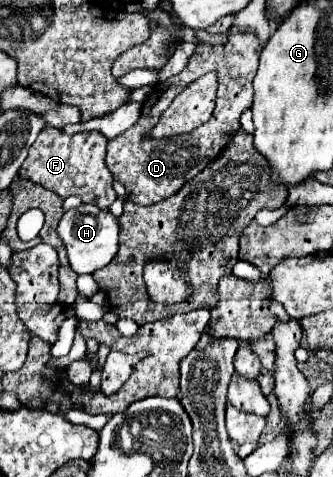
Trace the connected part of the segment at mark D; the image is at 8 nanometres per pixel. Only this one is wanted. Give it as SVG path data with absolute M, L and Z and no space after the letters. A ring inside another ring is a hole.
M240 31L228 35L226 45L198 45L186 69L166 83L160 83L152 89L148 99L142 105L142 113L136 125L108 141L106 167L114 179L122 181L128 193L128 199L138 205L152 205L166 197L172 197L180 191L184 183L194 179L210 161L214 161L222 149L232 141L236 131L240 131L240 115L252 105L252 79L258 69L258 57L264 43L256 37L254 31ZM216 71L218 91L216 91L216 109L208 123L196 127L190 133L174 135L168 139L146 139L146 135L156 127L158 117L168 109L174 97L192 81L200 79L204 73Z

